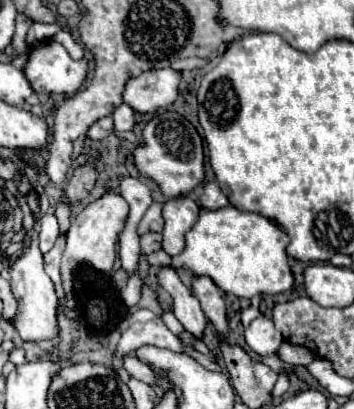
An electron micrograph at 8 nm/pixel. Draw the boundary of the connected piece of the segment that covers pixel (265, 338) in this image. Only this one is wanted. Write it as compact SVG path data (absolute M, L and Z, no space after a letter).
M259 316L247 326L245 342L253 352L257 352L261 356L269 356L269 354L277 352L277 348L283 342L283 336L281 336L281 332L277 332L277 328L273 326L273 322L269 318Z

